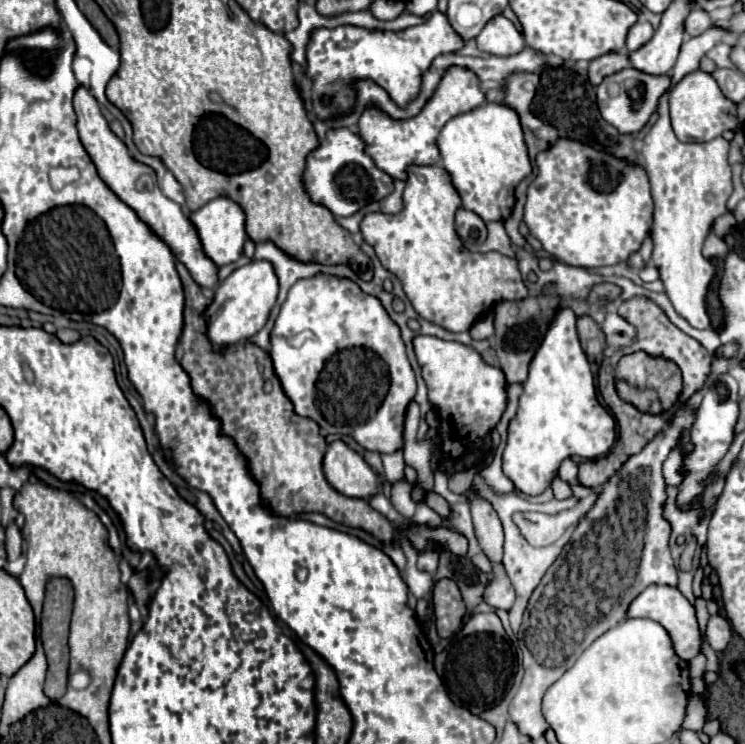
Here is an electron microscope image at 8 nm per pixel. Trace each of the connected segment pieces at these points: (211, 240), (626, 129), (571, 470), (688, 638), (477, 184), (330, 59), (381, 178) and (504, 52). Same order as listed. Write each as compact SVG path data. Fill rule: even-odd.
M214 198L210 200L206 206L202 206L200 210L190 214L192 224L198 230L198 236L202 240L204 252L208 258L212 258L218 266L236 262L242 256L242 248L244 248L244 240L246 240L246 230L244 230L244 210L240 208L240 204L236 204L230 198Z
M624 68L622 72L606 76L606 80L602 80L602 84L596 86L598 110L600 110L602 118L608 124L612 124L614 128L618 128L618 132L622 132L622 134L634 134L656 112L658 98L668 90L668 86L670 86L670 76L646 76L646 72L638 72L636 68ZM612 84L618 86L618 94L616 96L608 94L608 88Z
M568 458L568 460L562 462L558 476L560 476L562 480L566 480L570 486L576 486L576 484L578 484L578 466Z
M648 586L640 596L636 596L636 600L630 604L628 608L628 616L630 618L650 618L660 622L672 642L674 642L674 650L682 660L692 660L698 652L700 652L700 632L698 632L698 622L696 622L696 610L694 606L682 596L682 592L678 588L670 588L670 586Z
M488 102L458 114L440 130L438 148L442 164L450 172L452 184L462 198L462 206L476 212L484 222L504 222L516 202L514 188L532 172L518 114L502 102Z
M438 10L430 14L426 22L404 32L372 32L358 26L340 26L334 30L320 28L308 42L308 66L304 68L308 84L300 86L306 110L314 108L314 114L324 120L352 112L354 90L350 82L356 78L372 78L398 102L398 106L406 106L418 94L422 72L428 70L430 62L438 54L458 52L464 44L466 40L454 32L448 16Z
M330 128L318 148L306 158L304 188L314 204L326 206L334 216L352 216L366 204L386 198L394 190L394 180L370 160L358 134L348 128Z
M502 14L494 16L482 28L482 32L476 36L476 42L478 42L478 50L486 54L494 54L494 56L512 56L512 54L522 52L524 48L522 34Z

